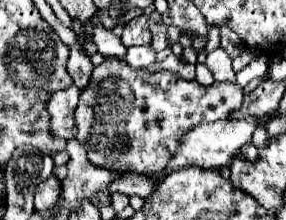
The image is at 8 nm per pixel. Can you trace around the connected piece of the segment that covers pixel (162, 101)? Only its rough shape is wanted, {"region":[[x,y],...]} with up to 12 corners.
{"region":[[106,58],[74,110],[106,170],[158,176],[182,136],[230,118],[236,82],[202,86]]}

